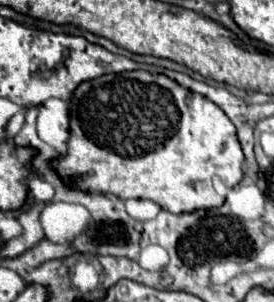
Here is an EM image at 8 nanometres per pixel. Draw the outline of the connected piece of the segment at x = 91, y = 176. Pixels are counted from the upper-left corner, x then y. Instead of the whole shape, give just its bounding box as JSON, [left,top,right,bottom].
[52,70,244,214]

